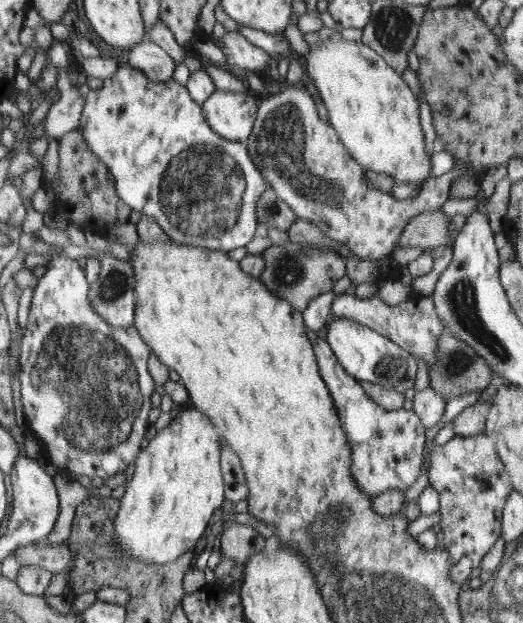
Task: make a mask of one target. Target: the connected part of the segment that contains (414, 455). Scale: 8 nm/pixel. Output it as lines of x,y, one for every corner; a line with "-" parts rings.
318,337
315,349
320,375
335,400
343,430
351,442
353,464
350,471
360,490
373,498
388,490
408,490
420,476
427,428
412,410
390,411
387,406
376,403
363,386
347,374
326,339

